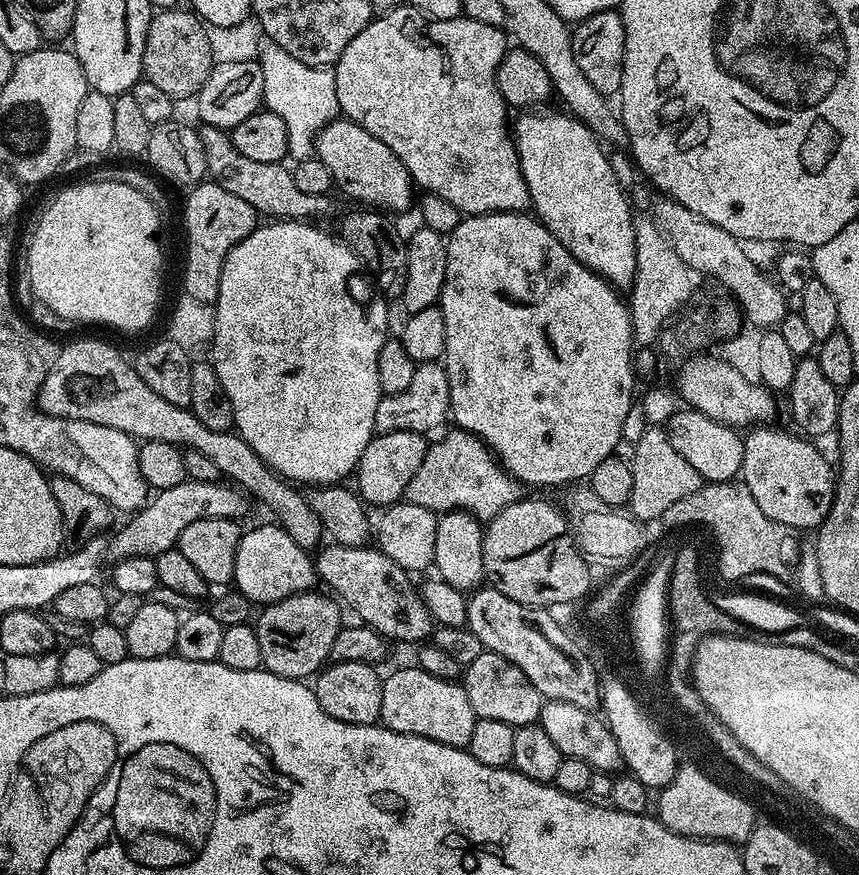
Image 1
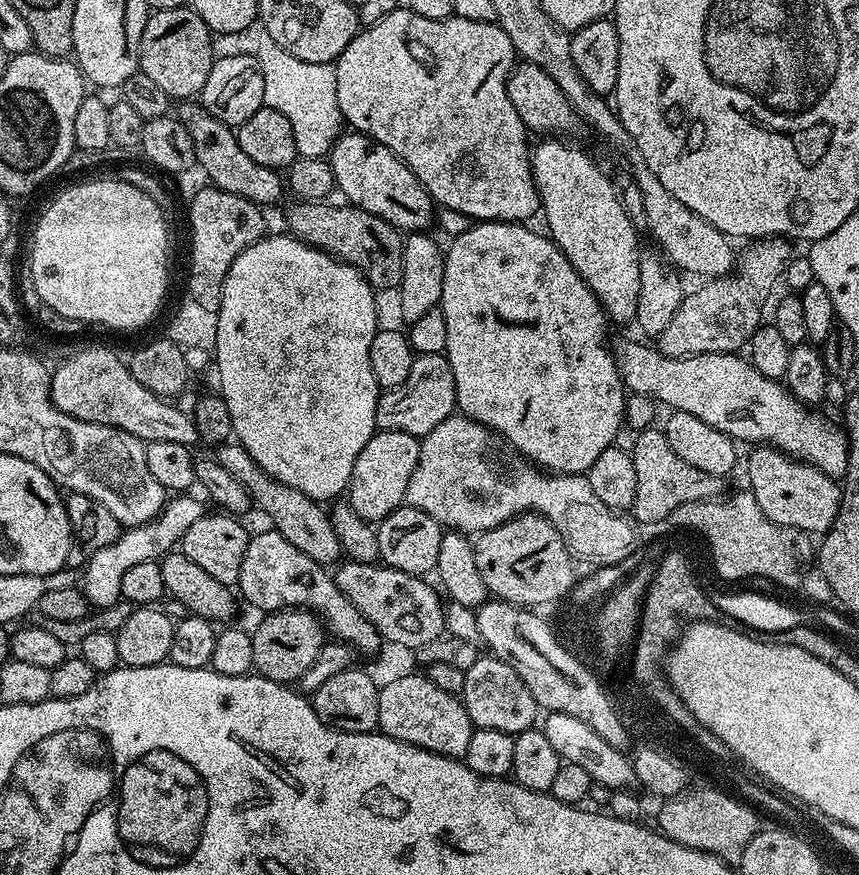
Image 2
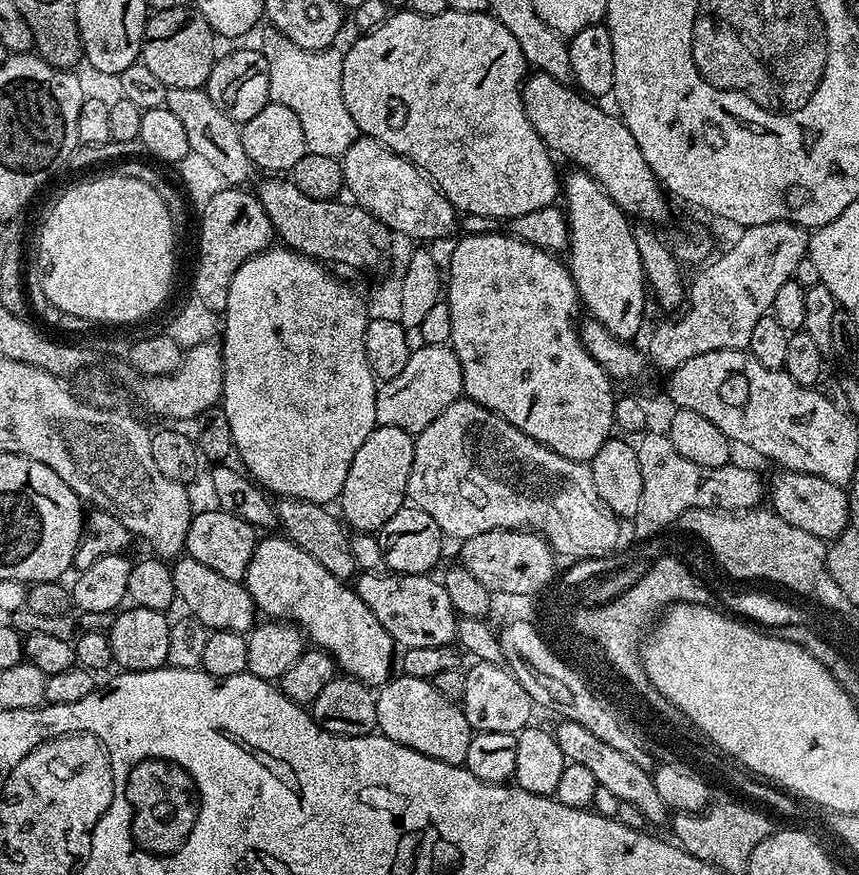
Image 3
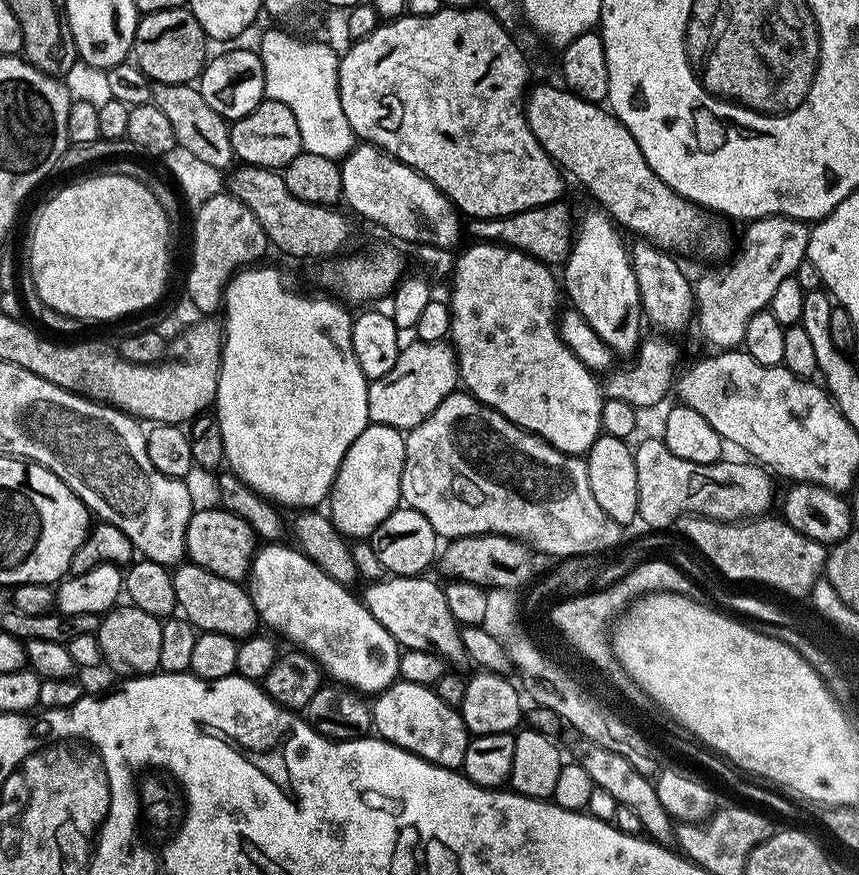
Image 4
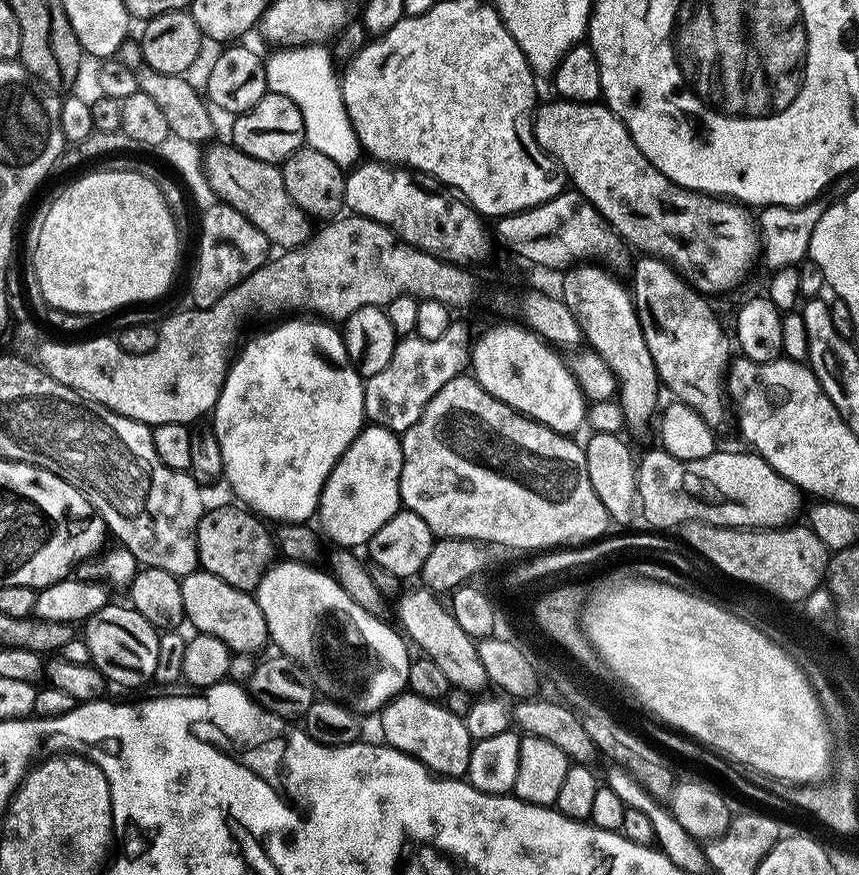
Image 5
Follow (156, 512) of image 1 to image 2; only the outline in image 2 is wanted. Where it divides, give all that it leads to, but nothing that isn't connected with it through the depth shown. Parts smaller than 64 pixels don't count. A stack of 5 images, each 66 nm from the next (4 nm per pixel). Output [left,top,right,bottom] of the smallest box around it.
[82,494,206,609]

